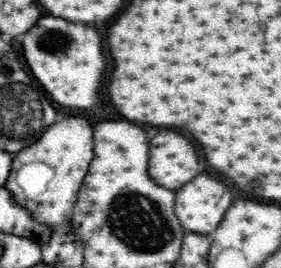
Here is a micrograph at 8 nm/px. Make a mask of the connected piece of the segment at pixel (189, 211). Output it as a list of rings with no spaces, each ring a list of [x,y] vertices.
[[[198,175],[176,191],[175,214],[186,232],[210,235],[232,205],[230,189],[210,175]]]

